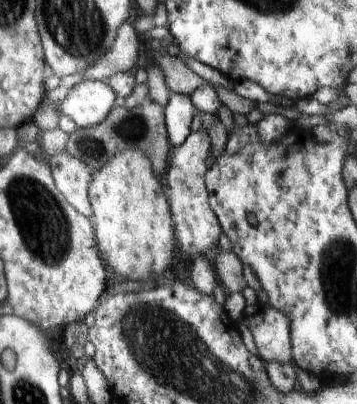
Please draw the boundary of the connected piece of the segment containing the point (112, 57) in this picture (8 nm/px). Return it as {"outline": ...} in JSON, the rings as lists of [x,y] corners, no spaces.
{"outline":[[[125,22],[105,59],[93,63],[85,72],[86,79],[107,82],[118,72],[134,71],[139,66],[140,40],[134,25]]]}

